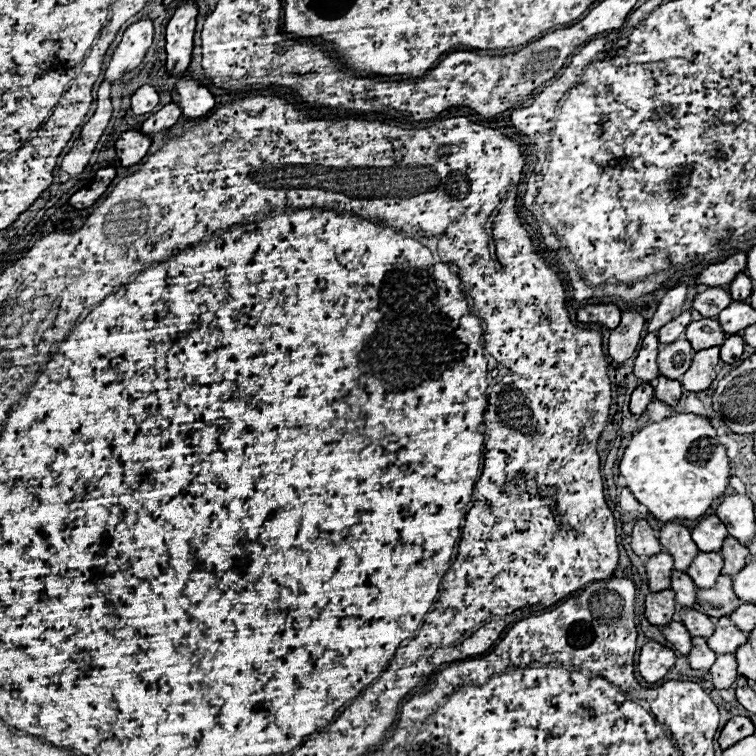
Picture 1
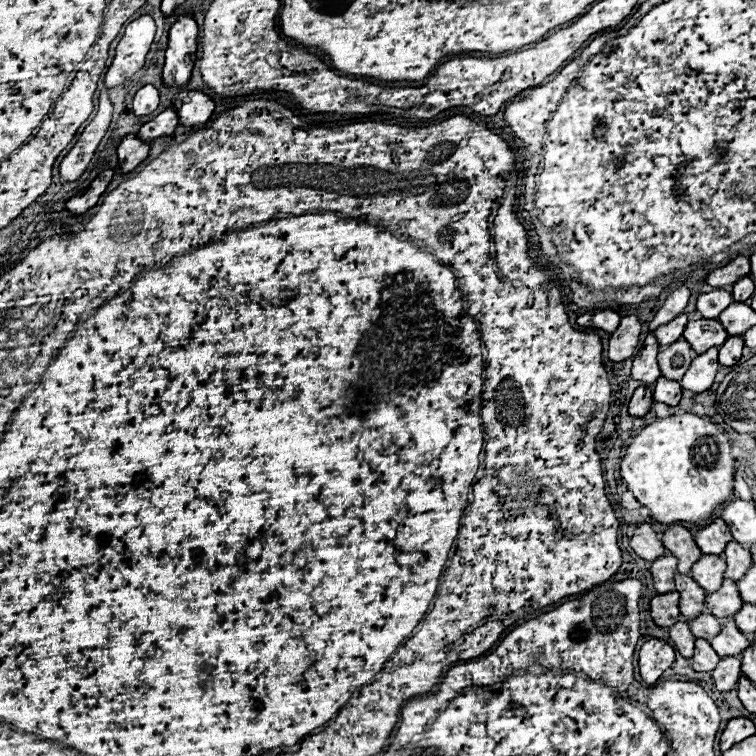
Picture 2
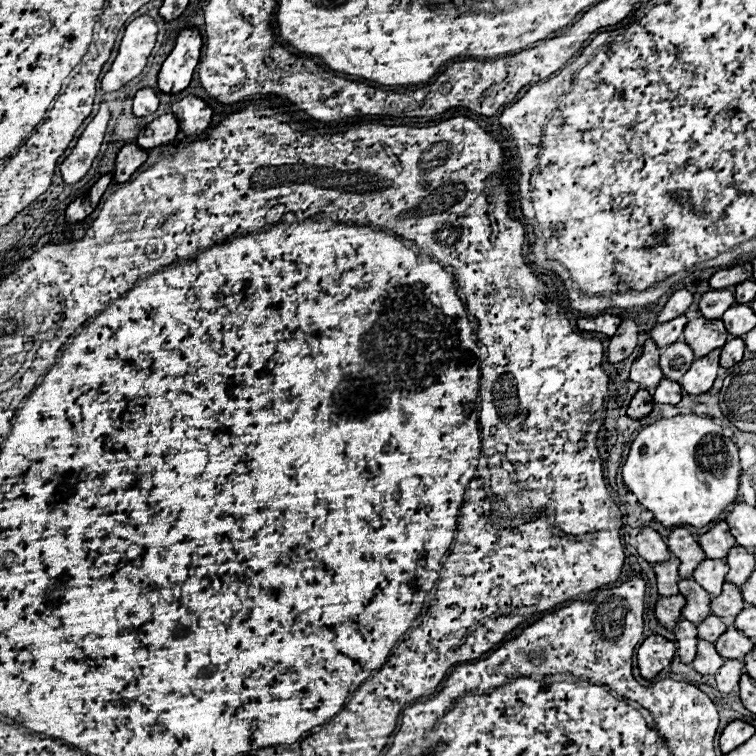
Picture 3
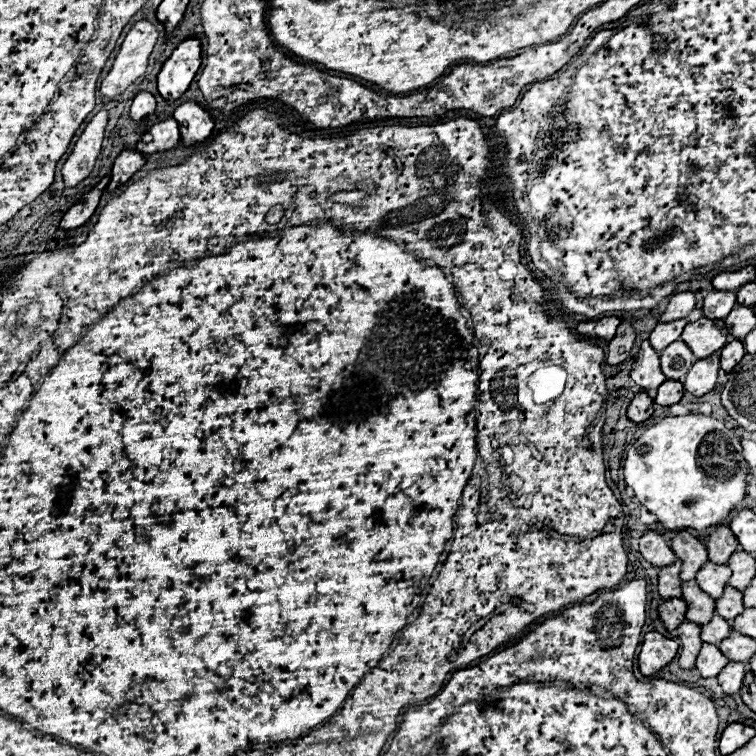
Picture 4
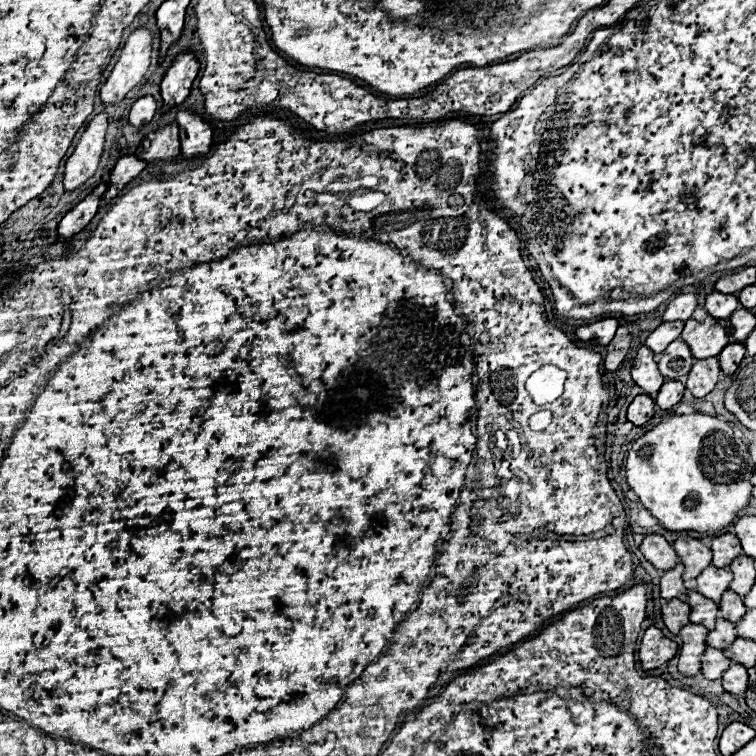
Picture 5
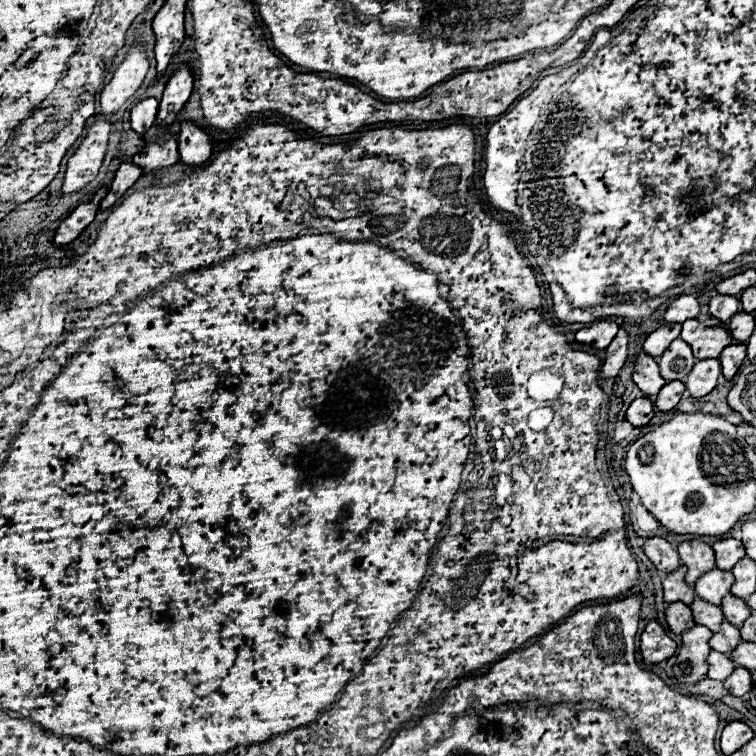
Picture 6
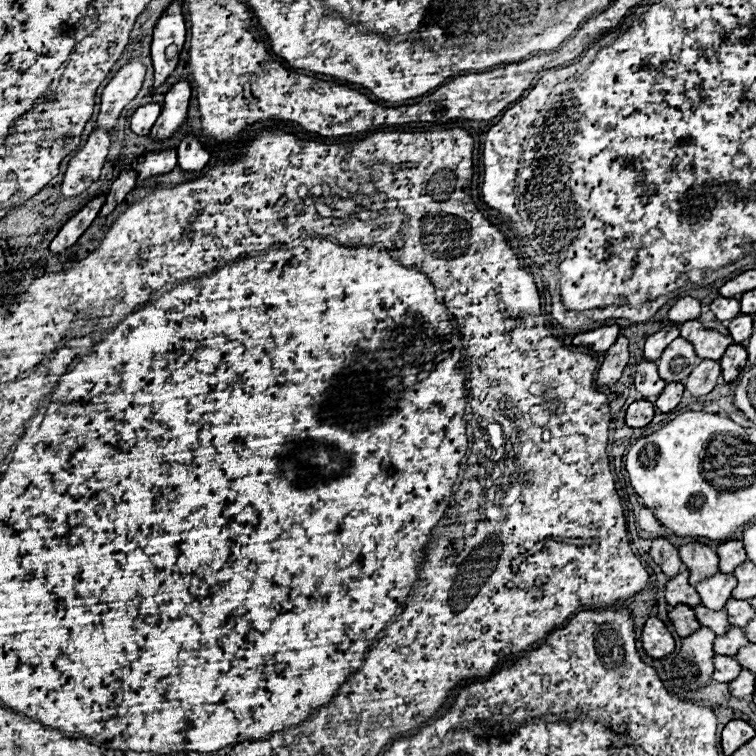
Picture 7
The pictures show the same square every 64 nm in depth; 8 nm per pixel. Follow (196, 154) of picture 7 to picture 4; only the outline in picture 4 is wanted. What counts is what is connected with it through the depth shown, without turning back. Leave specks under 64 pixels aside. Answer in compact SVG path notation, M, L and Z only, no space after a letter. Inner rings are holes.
M194 100L182 102L174 110L174 118L180 124L180 136L186 146L198 146L212 134L214 122L210 118L210 112Z

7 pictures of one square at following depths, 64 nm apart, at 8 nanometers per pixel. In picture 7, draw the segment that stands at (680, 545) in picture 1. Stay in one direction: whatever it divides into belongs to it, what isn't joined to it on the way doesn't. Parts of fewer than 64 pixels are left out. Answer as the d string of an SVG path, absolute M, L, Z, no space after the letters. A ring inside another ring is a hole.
M684 544L680 546L680 560L688 566L690 570L690 578L688 582L692 586L696 586L700 580L712 576L718 572L718 556L712 548L704 546L704 544Z

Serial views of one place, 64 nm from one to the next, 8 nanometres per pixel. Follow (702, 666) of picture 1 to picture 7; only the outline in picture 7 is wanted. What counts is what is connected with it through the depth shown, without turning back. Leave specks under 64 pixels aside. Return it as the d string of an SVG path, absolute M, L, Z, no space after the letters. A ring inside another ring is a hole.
M714 654L714 672L712 672L712 678L716 682L730 682L732 678L736 678L736 672L740 672L740 670L742 670L742 666L734 658Z

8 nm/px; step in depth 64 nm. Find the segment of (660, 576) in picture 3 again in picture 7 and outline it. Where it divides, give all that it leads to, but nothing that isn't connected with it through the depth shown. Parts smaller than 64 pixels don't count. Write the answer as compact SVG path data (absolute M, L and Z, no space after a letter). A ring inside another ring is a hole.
M682 566L682 570L666 582L666 602L670 606L676 606L680 602L688 606L696 606L700 602L700 596L696 594L696 590L688 584L688 568Z

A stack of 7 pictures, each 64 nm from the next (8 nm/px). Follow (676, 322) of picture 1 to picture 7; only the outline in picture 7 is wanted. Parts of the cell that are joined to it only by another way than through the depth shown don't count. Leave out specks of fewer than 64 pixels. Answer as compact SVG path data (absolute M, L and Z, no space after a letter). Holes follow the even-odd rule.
M666 326L660 332L648 336L646 338L646 346L644 346L644 358L652 358L652 360L660 358L664 348L678 336L680 336L680 328L678 326Z

